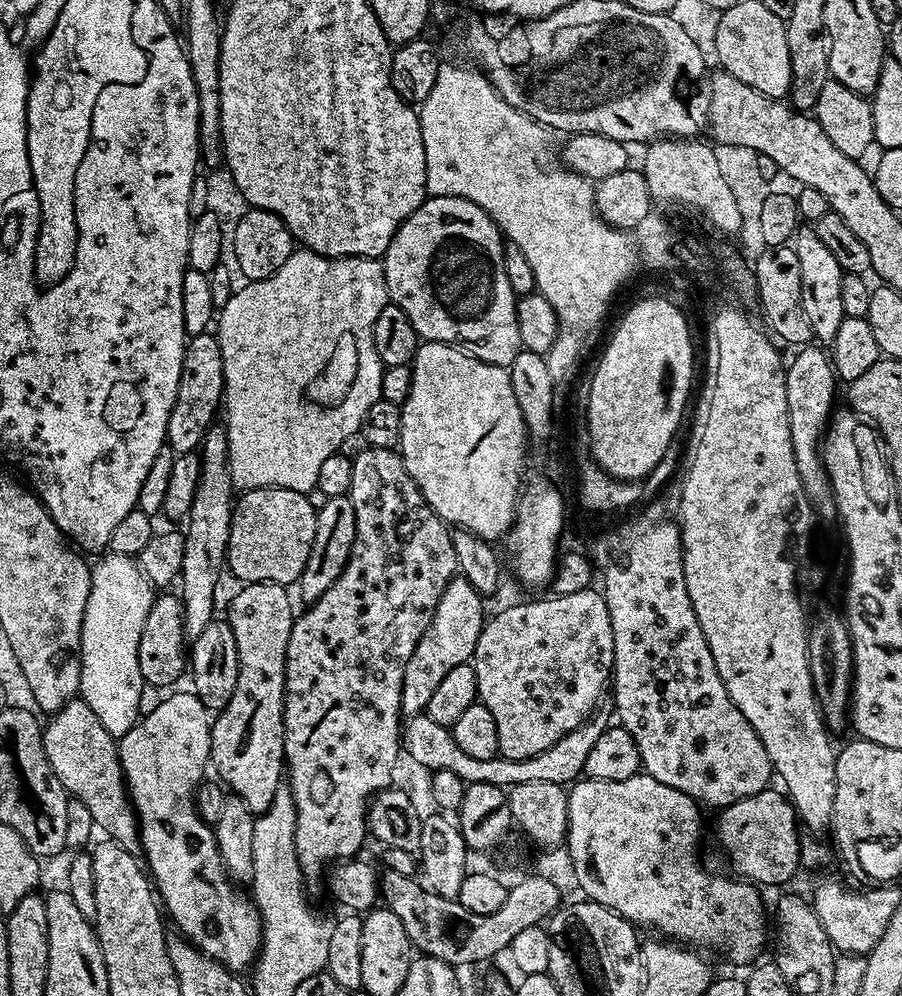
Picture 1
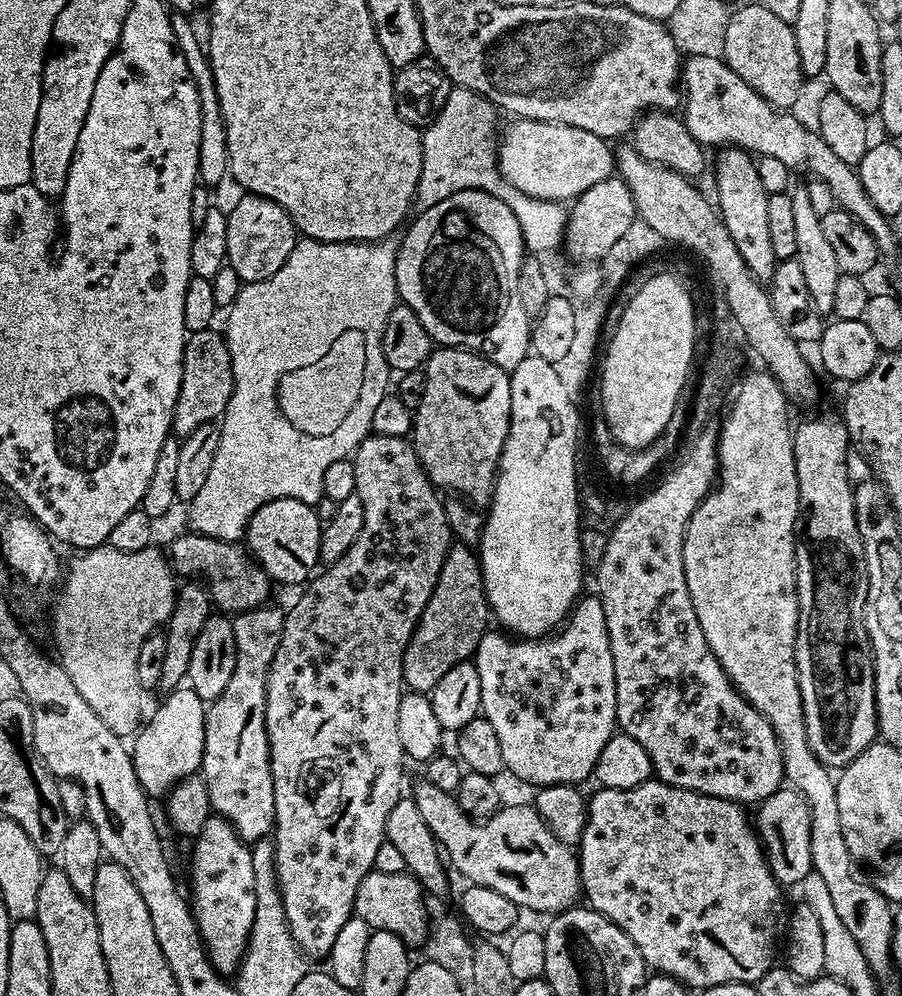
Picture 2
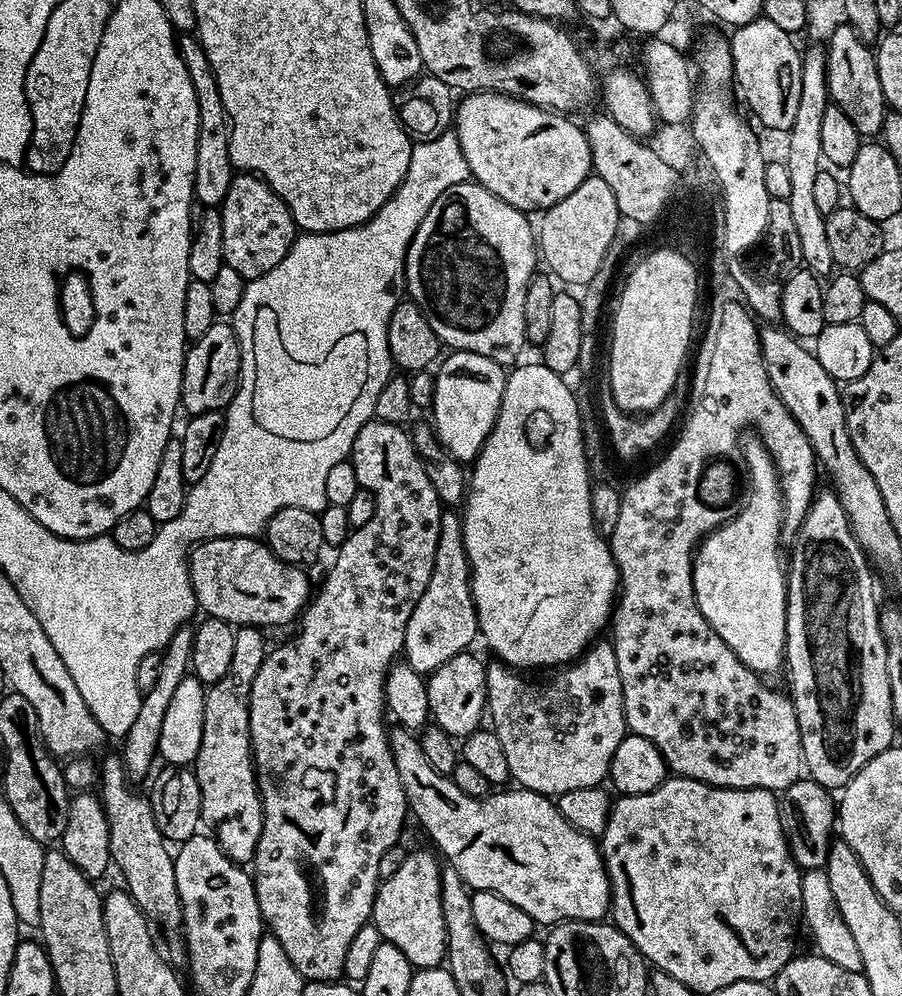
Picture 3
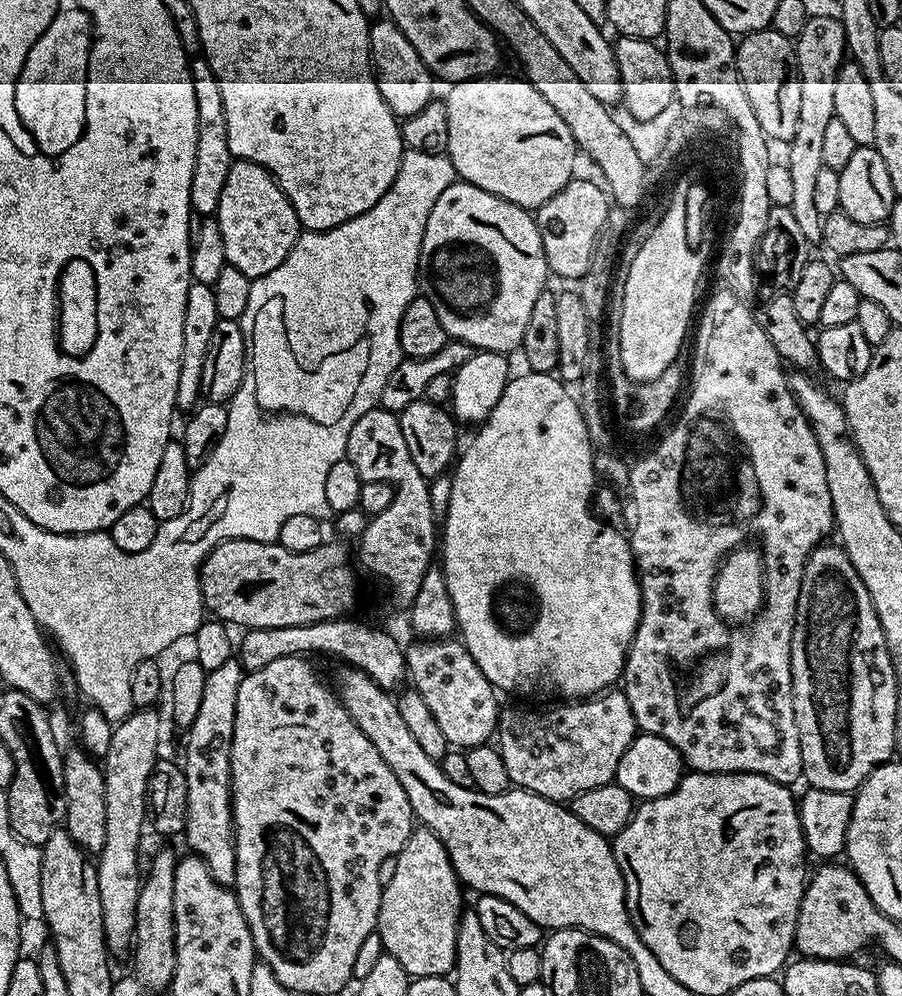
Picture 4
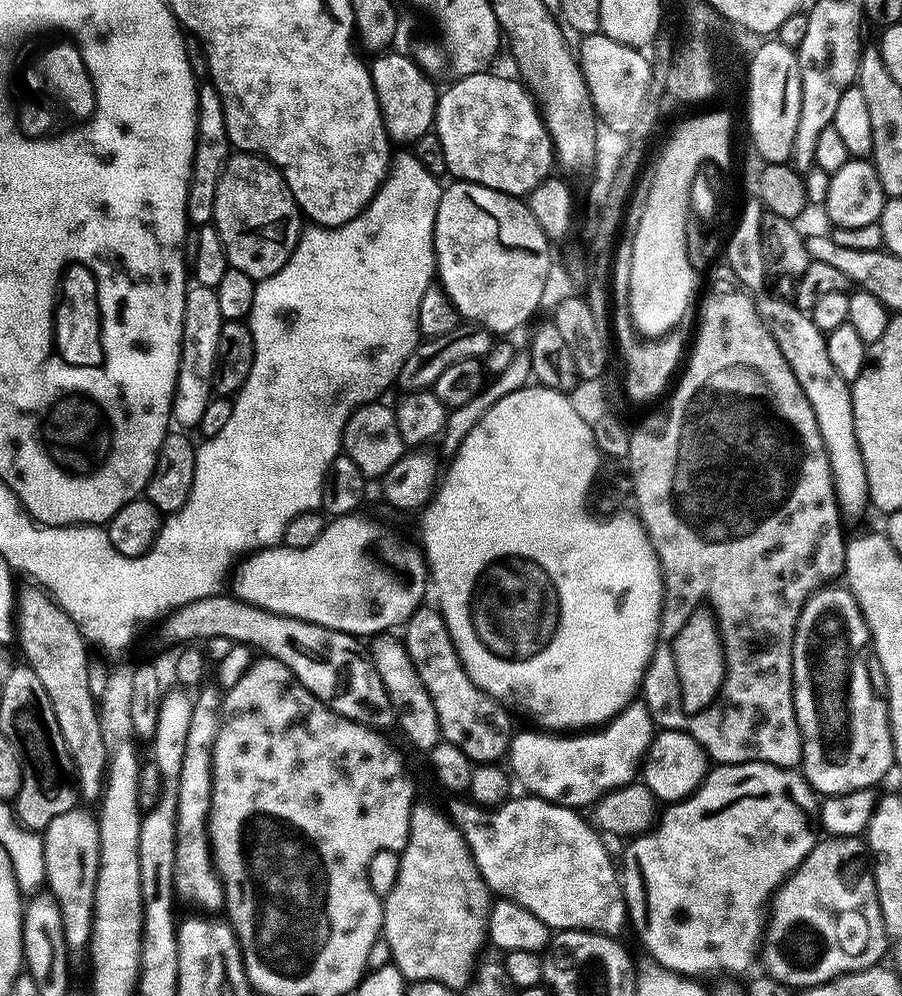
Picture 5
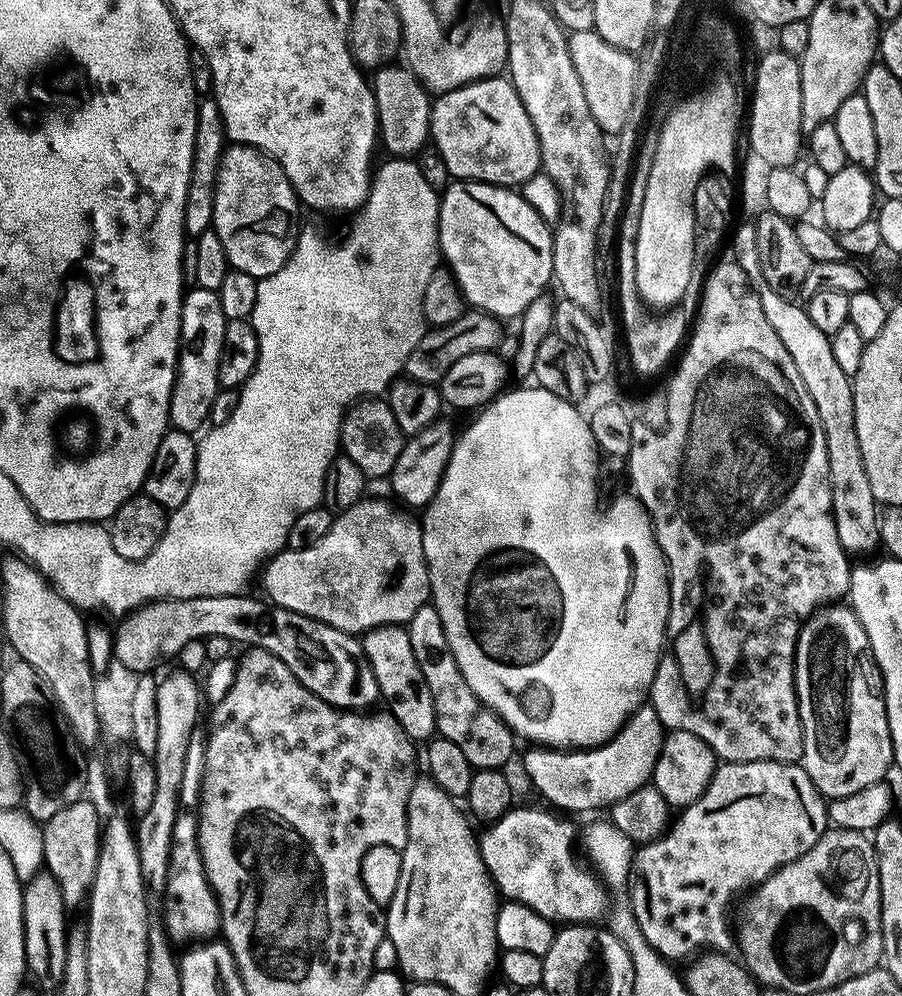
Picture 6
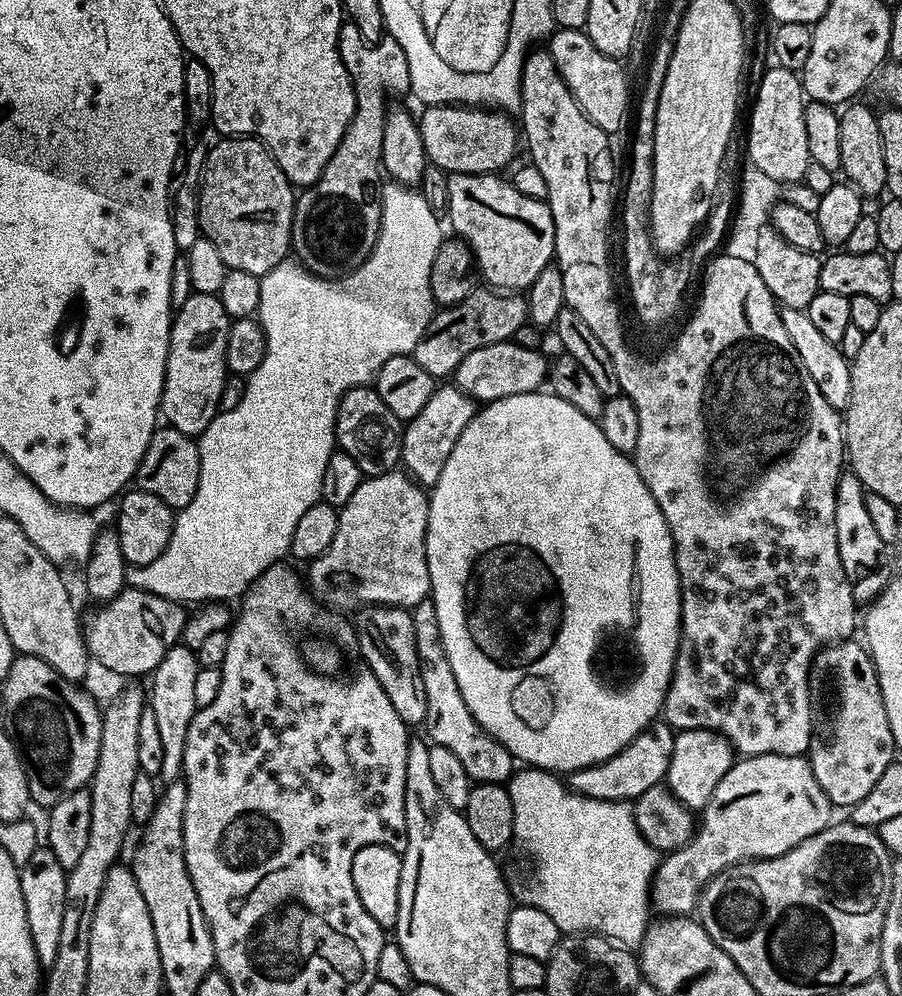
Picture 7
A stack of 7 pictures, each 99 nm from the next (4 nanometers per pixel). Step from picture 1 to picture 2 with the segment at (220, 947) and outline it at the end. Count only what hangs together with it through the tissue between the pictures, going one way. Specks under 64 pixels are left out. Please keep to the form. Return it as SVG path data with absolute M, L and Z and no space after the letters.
M183 687L170 693L157 706L152 721L148 725L145 723L135 733L130 744L138 782L152 798L163 797L179 780L193 775L202 762L206 701L198 698L198 694L194 694L191 687Z

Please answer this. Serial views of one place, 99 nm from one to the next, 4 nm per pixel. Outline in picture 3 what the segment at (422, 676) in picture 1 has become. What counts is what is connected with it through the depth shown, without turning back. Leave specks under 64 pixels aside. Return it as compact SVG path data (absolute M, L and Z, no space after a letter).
M452 508L443 509L436 531L439 536L434 568L426 590L407 623L402 649L405 663L423 676L429 675L460 652L467 651L479 633L476 608L473 606L471 568L465 550L463 521L459 513Z

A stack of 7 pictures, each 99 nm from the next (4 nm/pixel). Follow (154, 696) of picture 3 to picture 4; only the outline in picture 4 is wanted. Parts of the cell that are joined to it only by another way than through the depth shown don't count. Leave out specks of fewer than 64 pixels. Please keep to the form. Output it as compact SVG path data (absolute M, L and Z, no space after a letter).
M155 707L133 710L124 720L119 721L113 727L110 738L109 752L102 757L102 767L104 769L104 781L106 782L106 846L98 853L95 861L96 873L98 874L98 894L102 898L102 922L104 923L104 933L108 939L108 951L113 957L120 956L124 951L127 953L133 947L136 934L136 907L138 906L138 894L142 883L142 860L140 864L140 835L144 832L144 820L146 824L146 813L148 812L148 780L152 776L152 771L156 765L160 752L160 716L156 713Z

